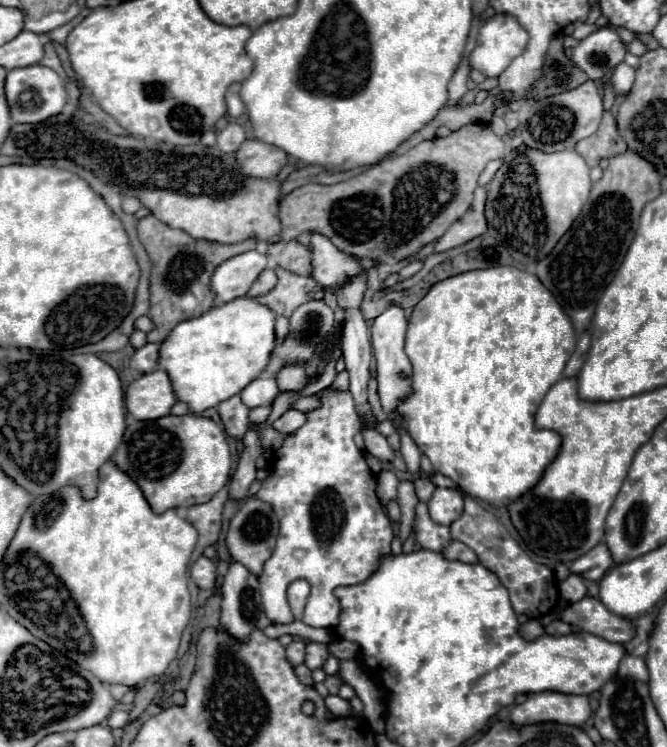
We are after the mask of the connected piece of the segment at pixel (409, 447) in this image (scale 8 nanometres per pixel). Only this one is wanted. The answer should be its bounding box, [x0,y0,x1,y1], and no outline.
[398,431,420,473]

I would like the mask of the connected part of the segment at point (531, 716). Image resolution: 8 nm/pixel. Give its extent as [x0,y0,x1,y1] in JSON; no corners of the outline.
[509,691,590,727]

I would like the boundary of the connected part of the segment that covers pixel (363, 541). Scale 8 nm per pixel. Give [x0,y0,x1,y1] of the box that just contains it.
[256,387,394,629]

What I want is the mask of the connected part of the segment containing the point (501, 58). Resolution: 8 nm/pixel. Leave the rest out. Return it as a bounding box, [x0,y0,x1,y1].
[470,15,528,77]

